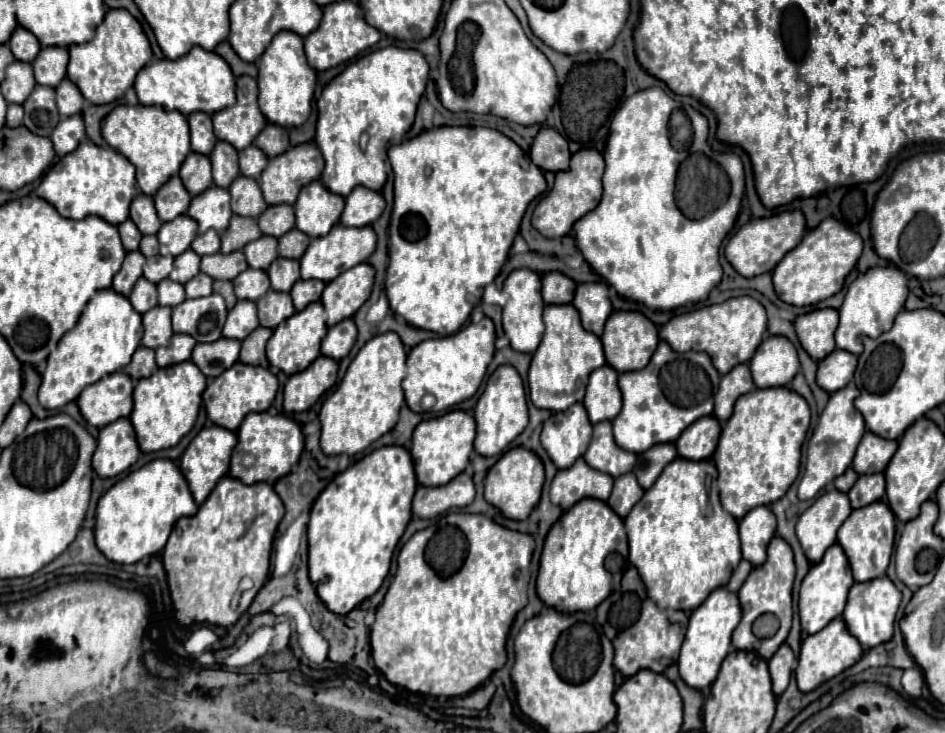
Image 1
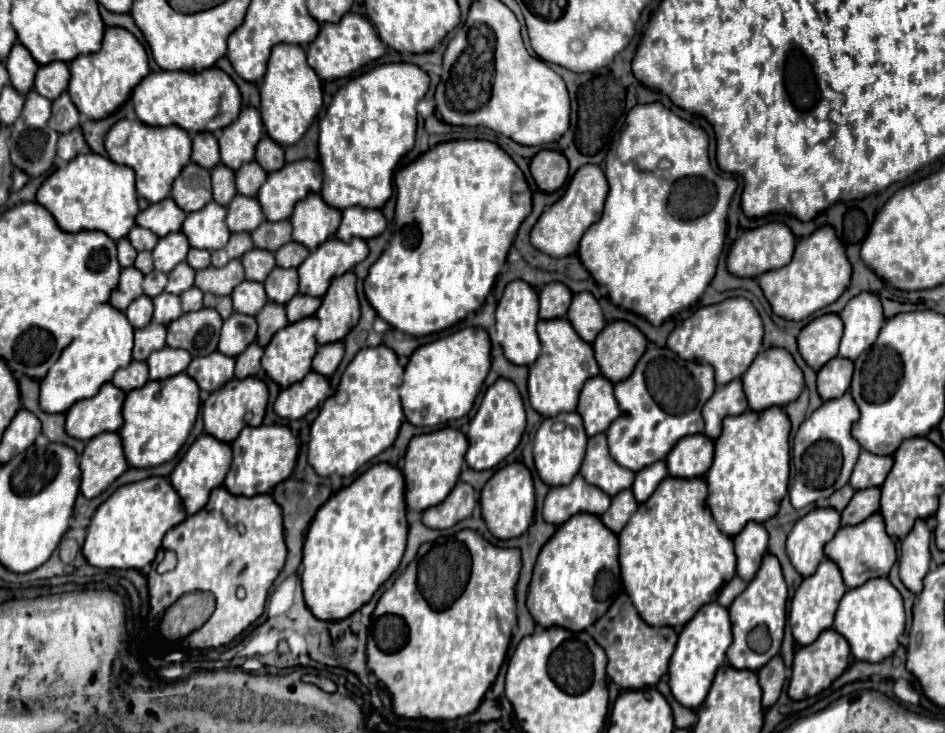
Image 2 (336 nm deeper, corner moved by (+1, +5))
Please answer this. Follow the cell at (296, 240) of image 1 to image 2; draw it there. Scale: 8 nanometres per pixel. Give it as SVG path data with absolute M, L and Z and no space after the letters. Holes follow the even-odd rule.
M294 240L284 244L284 248L278 248L274 252L276 264L282 266L282 268L296 268L296 266L300 266L306 260L308 254L310 254L310 250L306 246L302 246L300 242L294 242Z

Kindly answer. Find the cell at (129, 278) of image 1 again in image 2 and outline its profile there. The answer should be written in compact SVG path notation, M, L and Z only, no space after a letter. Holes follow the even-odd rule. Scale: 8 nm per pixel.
M134 266L124 268L120 274L118 286L112 290L110 304L124 312L132 300L136 300L138 296L144 294L142 292L142 280L144 280L144 274L138 268L134 268Z

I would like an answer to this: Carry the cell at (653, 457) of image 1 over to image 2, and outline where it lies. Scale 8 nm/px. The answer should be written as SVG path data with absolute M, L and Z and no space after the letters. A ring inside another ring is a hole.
M664 460L636 472L636 478L634 478L634 484L632 484L632 492L634 492L636 500L638 502L648 500L648 496L652 496L652 492L660 484L660 480L664 480L666 476L668 476L668 468L666 468Z

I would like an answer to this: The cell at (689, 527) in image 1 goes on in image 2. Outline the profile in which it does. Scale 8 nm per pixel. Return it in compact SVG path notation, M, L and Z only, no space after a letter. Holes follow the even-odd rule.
M664 478L654 494L638 506L620 538L620 566L622 582L632 598L638 614L650 626L684 626L704 604L714 602L718 592L736 574L736 556L732 538L722 534L716 526L710 508L706 506L708 486L702 478Z

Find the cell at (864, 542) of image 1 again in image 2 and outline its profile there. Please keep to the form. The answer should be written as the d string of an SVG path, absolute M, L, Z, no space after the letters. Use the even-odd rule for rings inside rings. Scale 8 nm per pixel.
M880 512L872 514L868 520L856 524L856 526L842 526L836 536L826 544L824 548L826 556L834 560L842 572L844 584L848 588L858 588L866 580L886 576L896 562L896 546L890 540L890 536L884 532L884 518Z

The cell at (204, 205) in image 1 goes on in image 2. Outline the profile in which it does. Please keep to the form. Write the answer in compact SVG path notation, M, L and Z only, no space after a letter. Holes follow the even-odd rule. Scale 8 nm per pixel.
M214 200L208 202L204 208L190 212L182 224L182 232L186 234L192 248L206 248L218 250L228 244L230 230L224 224L226 208L216 204Z

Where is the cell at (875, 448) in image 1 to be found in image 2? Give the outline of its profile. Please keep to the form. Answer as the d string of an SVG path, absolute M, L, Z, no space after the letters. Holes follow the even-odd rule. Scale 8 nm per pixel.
M862 450L852 478L850 478L850 486L854 490L862 490L862 488L870 488L870 486L882 486L886 474L892 468L892 456L876 456L868 450Z

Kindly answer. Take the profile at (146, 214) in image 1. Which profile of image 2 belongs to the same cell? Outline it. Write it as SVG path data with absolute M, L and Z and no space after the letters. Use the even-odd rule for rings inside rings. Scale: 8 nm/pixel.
M134 226L130 230L128 240L132 242L132 246L136 250L152 250L158 244L158 236L154 232L150 232L148 228L140 228L140 226Z

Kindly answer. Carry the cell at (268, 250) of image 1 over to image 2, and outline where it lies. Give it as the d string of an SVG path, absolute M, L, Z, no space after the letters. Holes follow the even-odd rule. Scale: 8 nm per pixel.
M252 248L250 252L246 252L242 256L242 264L244 264L244 270L246 270L246 280L256 280L256 282L264 282L266 276L276 266L274 254L264 252L262 248Z

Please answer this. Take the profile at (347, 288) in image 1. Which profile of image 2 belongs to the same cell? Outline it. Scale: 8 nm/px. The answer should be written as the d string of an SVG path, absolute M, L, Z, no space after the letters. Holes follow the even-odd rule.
M346 272L332 280L326 296L322 296L322 306L316 312L320 328L316 332L318 344L344 340L346 334L358 324L360 302L356 294L356 274Z

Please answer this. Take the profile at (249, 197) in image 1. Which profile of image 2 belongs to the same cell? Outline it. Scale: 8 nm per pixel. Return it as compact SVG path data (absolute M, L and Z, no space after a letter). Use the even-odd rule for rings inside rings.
M236 194L228 204L226 224L230 232L252 232L254 228L260 226L262 220L264 220L262 208L256 198Z

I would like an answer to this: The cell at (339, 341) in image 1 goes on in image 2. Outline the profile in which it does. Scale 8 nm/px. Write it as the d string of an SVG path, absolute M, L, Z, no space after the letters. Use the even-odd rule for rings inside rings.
M322 344L312 360L312 370L324 376L332 376L344 356L344 344Z

